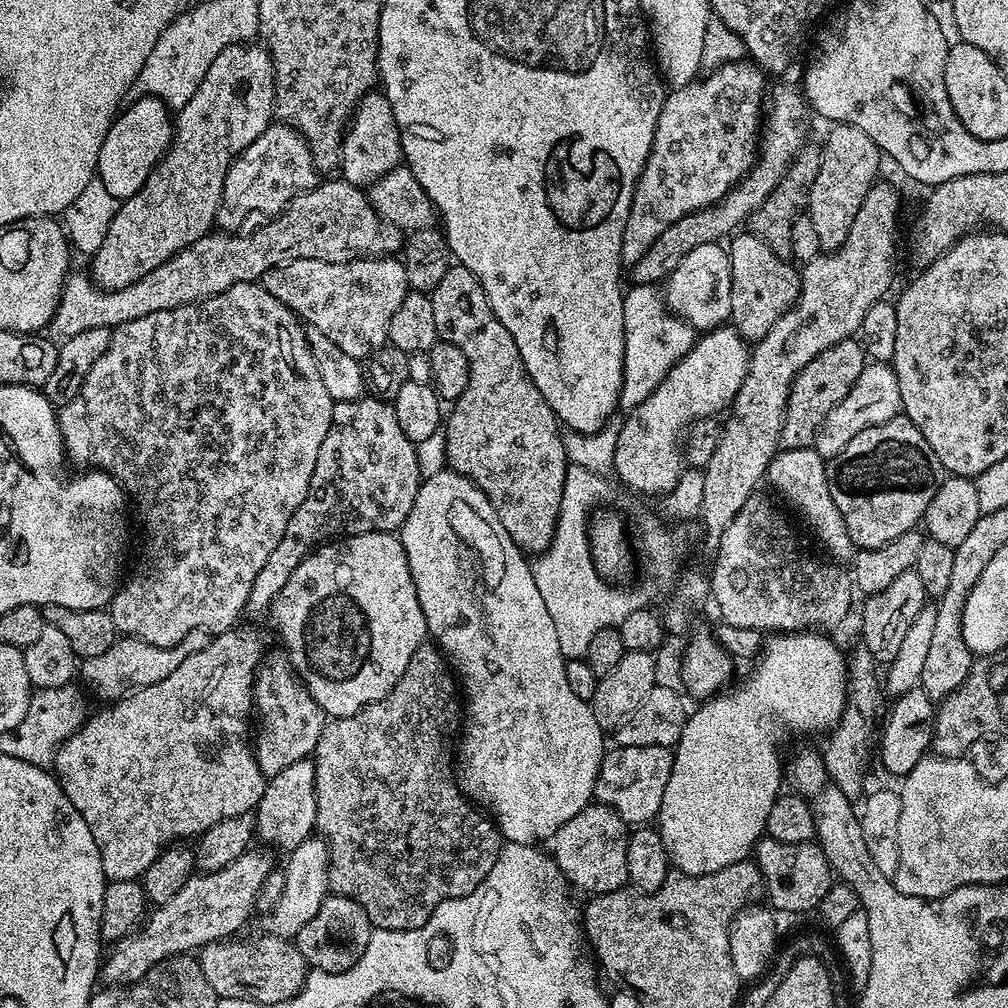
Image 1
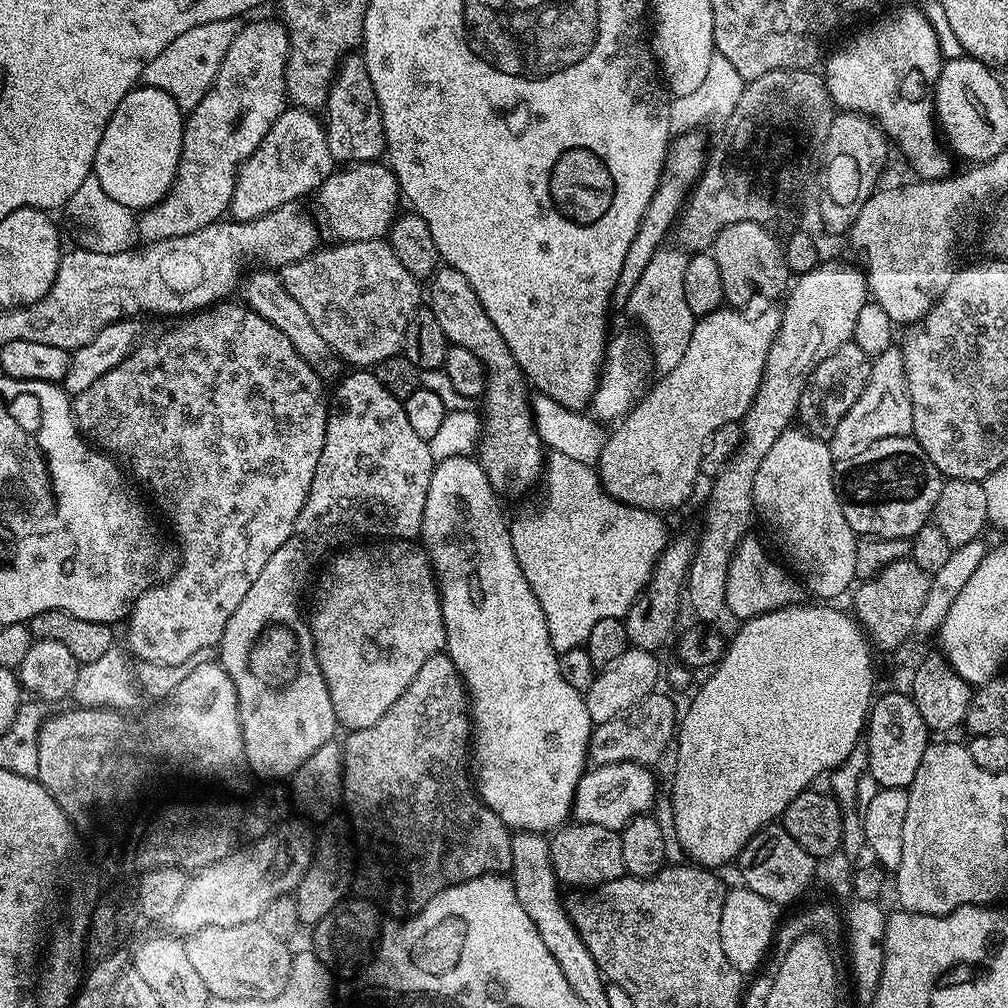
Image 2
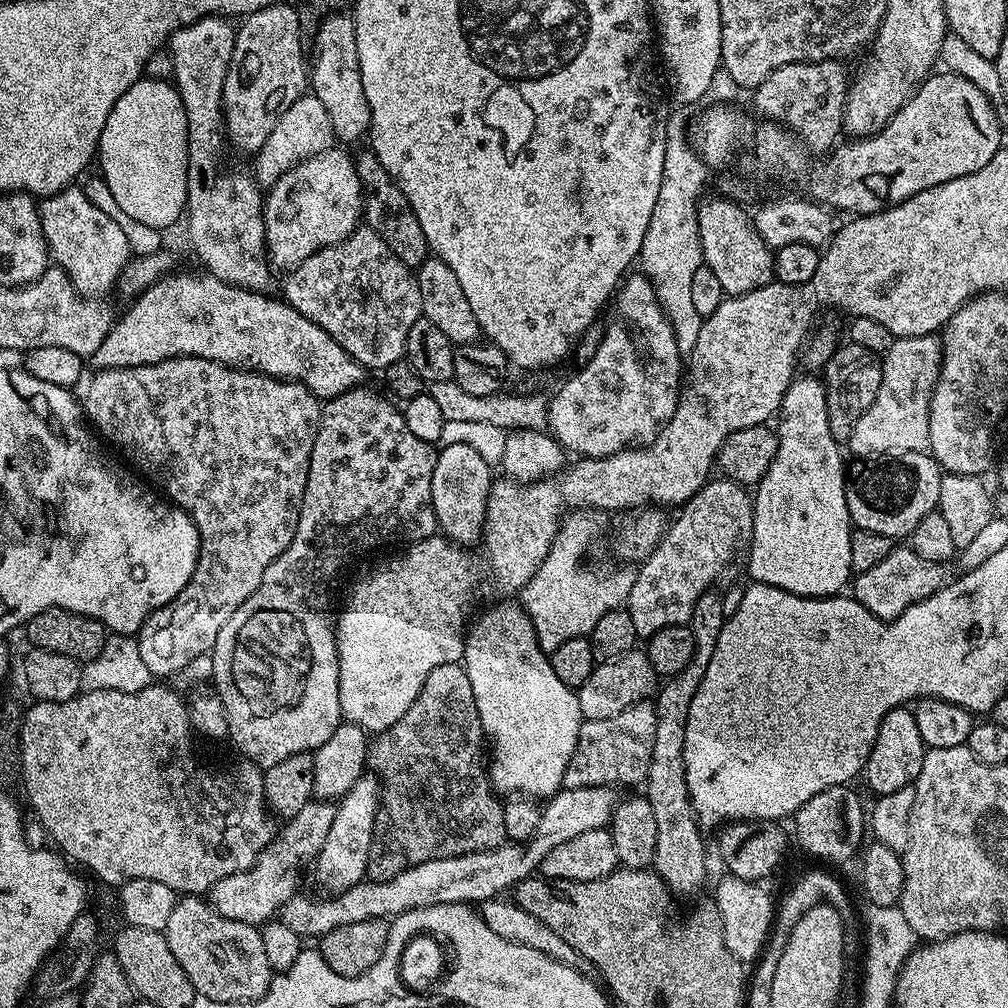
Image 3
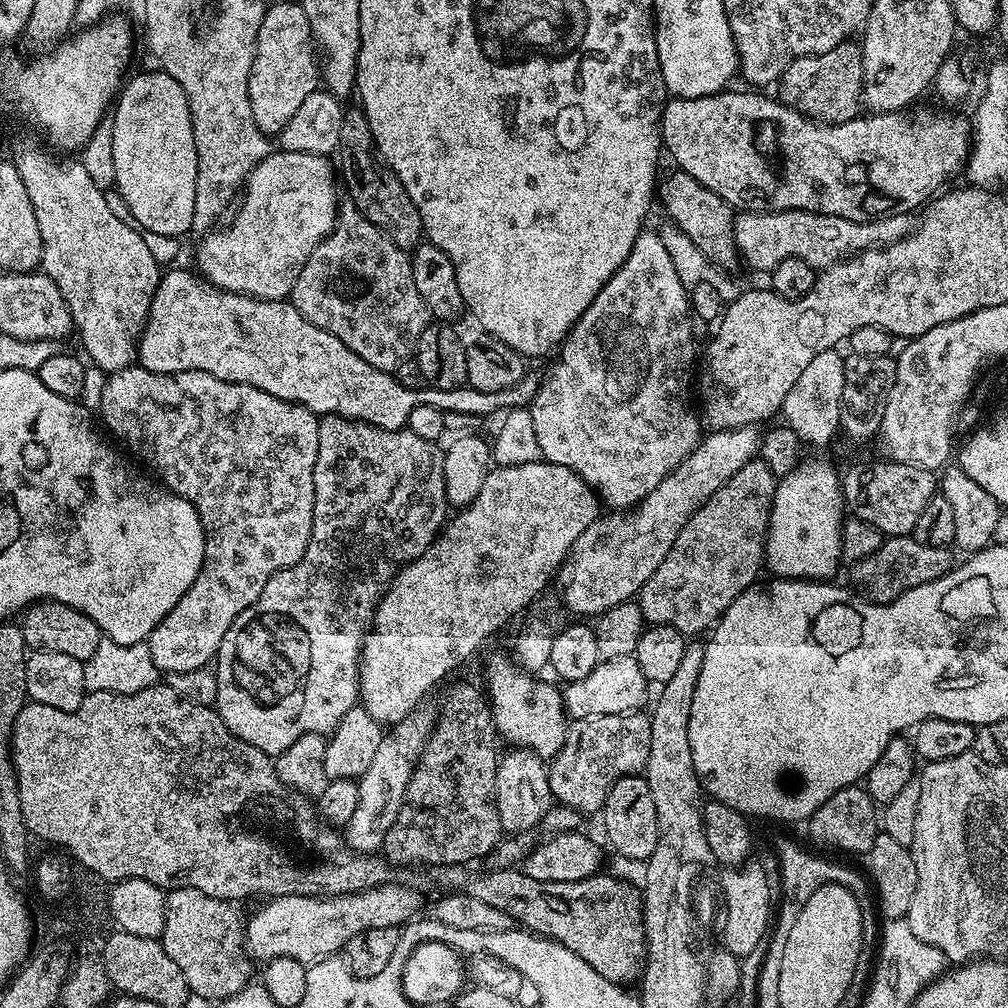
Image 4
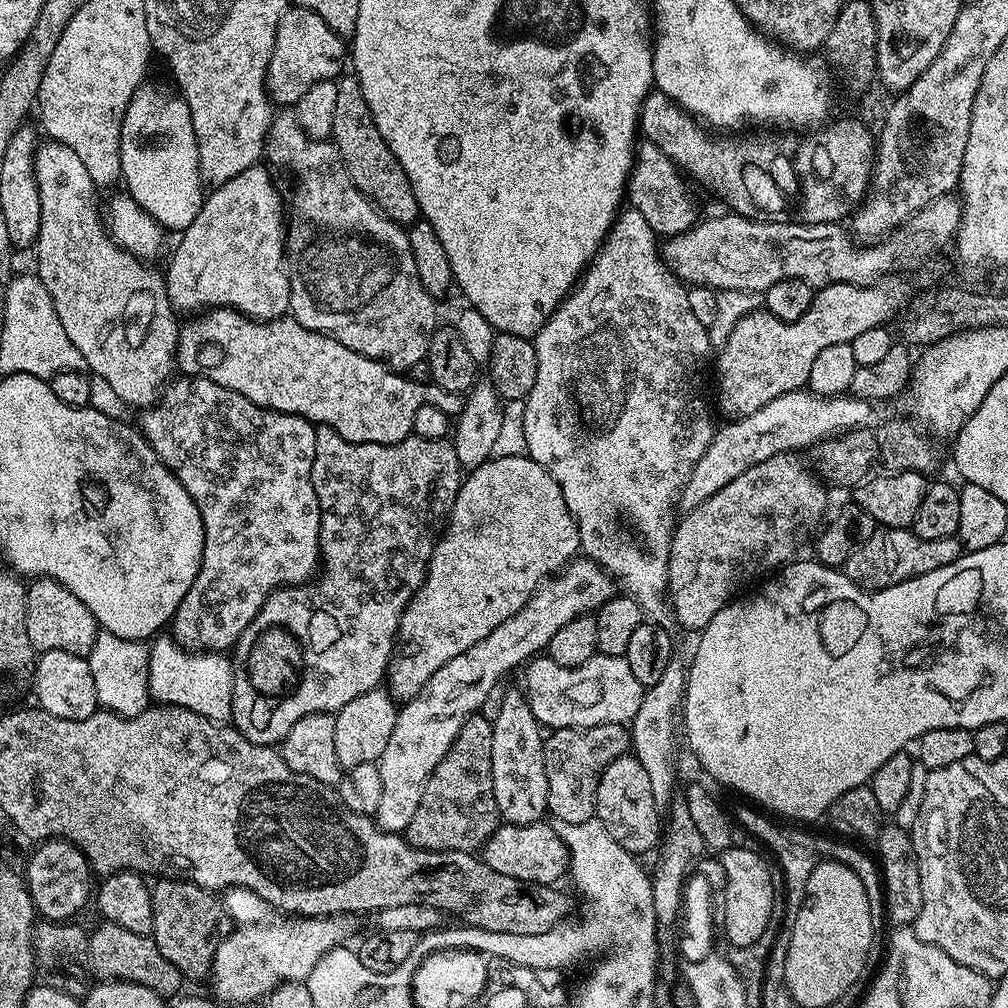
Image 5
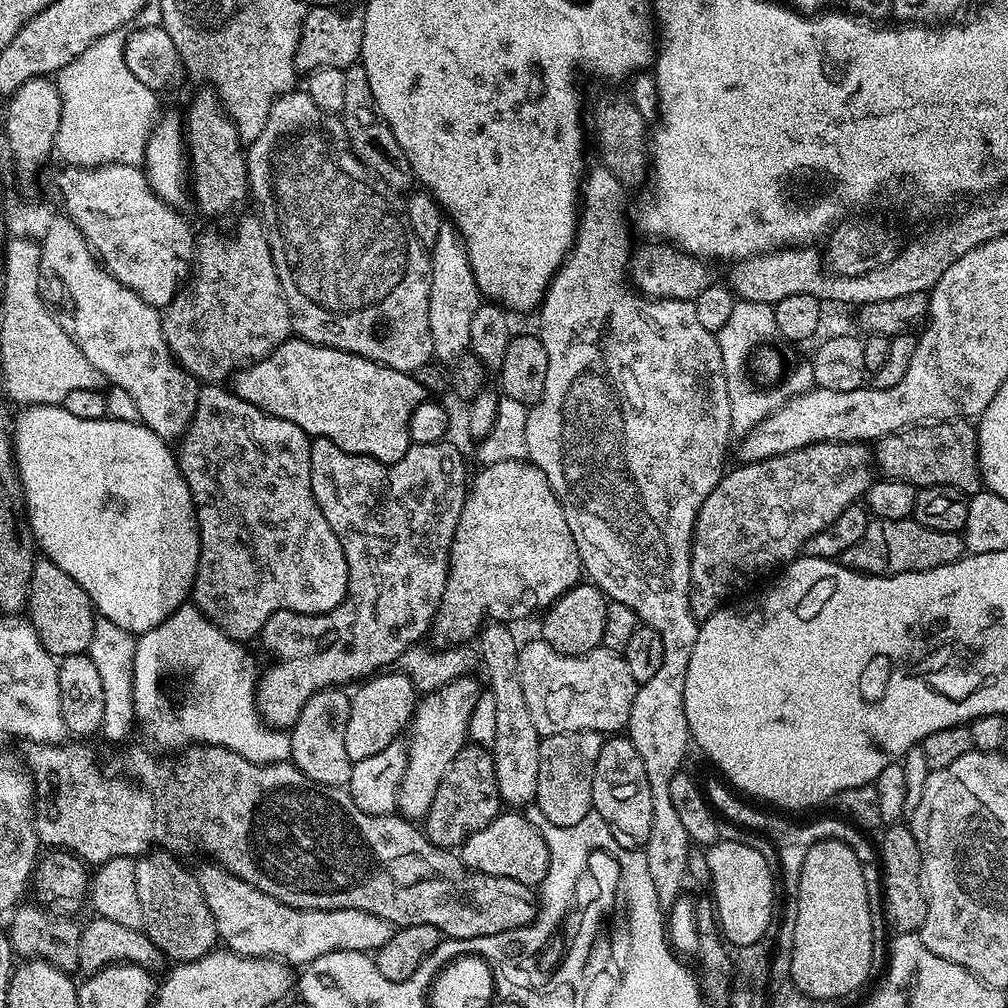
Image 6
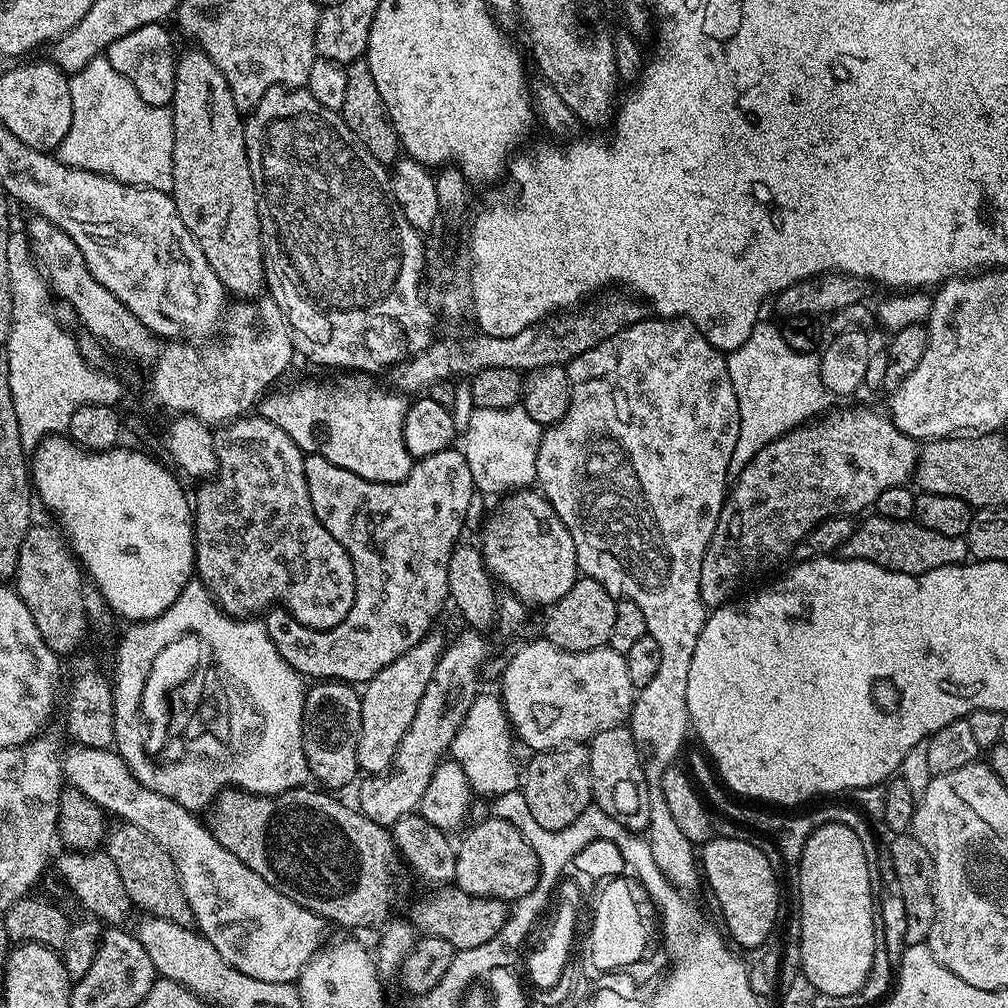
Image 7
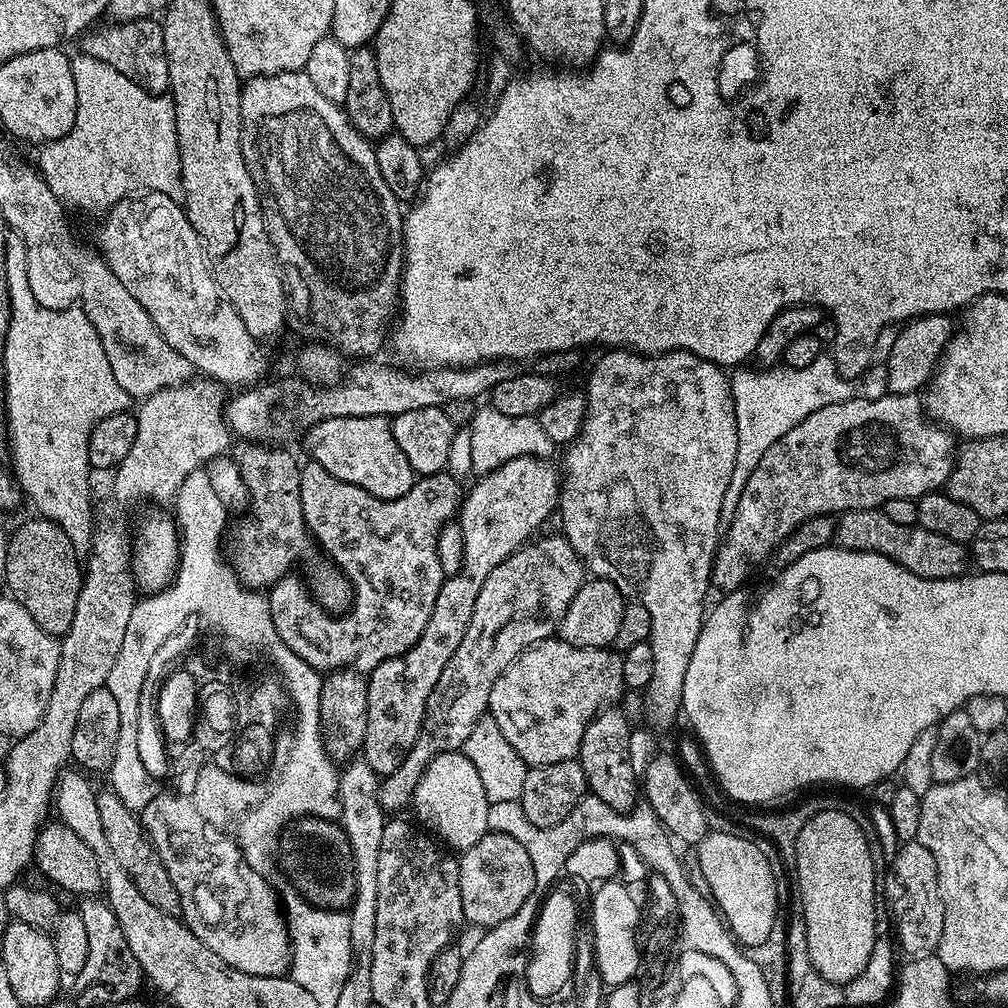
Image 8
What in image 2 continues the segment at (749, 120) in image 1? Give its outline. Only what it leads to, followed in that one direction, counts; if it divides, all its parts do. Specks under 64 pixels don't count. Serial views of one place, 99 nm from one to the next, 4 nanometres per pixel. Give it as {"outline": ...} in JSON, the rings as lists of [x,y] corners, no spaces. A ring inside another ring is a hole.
{"outline":[[[703,131],[685,132],[671,141],[668,157],[664,163],[664,173],[660,176],[658,186],[654,190],[654,198],[650,198],[650,206],[646,206],[646,214],[642,214],[642,222],[638,226],[638,234],[634,234],[634,242],[630,242],[630,250],[626,250],[626,258],[622,261],[622,271],[618,274],[618,282],[614,282],[612,295],[613,313],[623,313],[630,302],[635,284],[642,277],[642,272],[654,258],[654,254],[665,243],[664,235],[669,235],[677,221],[678,213],[685,207],[694,185],[704,173],[706,148],[704,152]]]}

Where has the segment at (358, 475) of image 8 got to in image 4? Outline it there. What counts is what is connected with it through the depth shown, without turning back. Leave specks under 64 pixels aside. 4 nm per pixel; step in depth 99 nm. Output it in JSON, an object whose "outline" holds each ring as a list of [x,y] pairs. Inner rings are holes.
{"outline":[[[173,267],[173,272],[165,271],[160,277],[160,284],[152,298],[148,320],[138,343],[139,367],[151,372],[174,374],[175,372],[205,372],[214,374],[226,382],[238,382],[266,390],[274,398],[289,400],[306,406],[320,416],[344,416],[348,420],[361,420],[363,424],[373,424],[386,430],[404,428],[410,418],[410,410],[416,404],[434,406],[444,412],[467,412],[473,418],[488,416],[491,412],[513,408],[528,408],[540,389],[541,377],[526,374],[506,390],[483,392],[467,386],[446,390],[425,386],[416,391],[407,389],[396,380],[391,372],[383,372],[370,362],[358,358],[334,334],[314,326],[288,300],[260,300],[256,296],[243,296],[240,292],[231,292],[219,288],[195,271],[187,272],[184,268]]]}

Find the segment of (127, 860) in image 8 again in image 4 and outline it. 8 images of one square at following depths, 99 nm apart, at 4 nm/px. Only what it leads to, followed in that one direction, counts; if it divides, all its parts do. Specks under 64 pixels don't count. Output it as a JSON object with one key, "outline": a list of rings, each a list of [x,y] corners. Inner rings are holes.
{"outline":[[[173,888],[167,898],[162,943],[166,954],[170,954],[178,970],[182,970],[189,993],[207,1000],[227,1000],[249,987],[248,975],[253,965],[242,955],[246,948],[246,928],[232,909],[235,907],[227,900],[210,898],[210,894],[193,888]]]}

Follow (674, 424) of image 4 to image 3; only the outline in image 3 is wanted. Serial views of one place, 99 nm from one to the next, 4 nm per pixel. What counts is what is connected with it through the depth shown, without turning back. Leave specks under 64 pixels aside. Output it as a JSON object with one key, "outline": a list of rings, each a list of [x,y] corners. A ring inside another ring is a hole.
{"outline":[[[644,274],[638,276],[629,275],[627,279],[621,283],[615,297],[614,303],[611,305],[612,317],[608,320],[608,325],[604,328],[604,337],[599,337],[596,345],[596,352],[590,357],[587,357],[585,366],[581,372],[576,372],[560,389],[556,392],[556,397],[551,397],[548,400],[548,414],[550,417],[550,432],[556,437],[560,443],[561,448],[567,450],[569,453],[577,452],[575,455],[580,458],[591,458],[597,460],[603,456],[609,456],[615,452],[621,452],[623,448],[635,445],[645,436],[651,438],[672,419],[676,403],[680,400],[680,389],[682,387],[682,353],[678,350],[678,342],[674,338],[674,330],[670,326],[670,322],[666,318],[666,314],[662,306],[656,300],[655,286],[652,281]]]}

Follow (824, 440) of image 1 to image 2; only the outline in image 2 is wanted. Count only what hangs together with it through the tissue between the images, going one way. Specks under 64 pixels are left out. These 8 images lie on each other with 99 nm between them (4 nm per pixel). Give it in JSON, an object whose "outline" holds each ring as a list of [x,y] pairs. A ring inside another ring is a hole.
{"outline":[[[893,346],[872,360],[872,373],[866,384],[866,390],[862,390],[858,402],[854,402],[854,406],[846,410],[846,418],[842,418],[842,422],[838,422],[838,426],[831,429],[832,459],[843,462],[854,458],[854,454],[862,454],[866,446],[882,442],[882,438],[909,435],[913,422],[914,414],[906,380],[904,353],[899,347]]]}

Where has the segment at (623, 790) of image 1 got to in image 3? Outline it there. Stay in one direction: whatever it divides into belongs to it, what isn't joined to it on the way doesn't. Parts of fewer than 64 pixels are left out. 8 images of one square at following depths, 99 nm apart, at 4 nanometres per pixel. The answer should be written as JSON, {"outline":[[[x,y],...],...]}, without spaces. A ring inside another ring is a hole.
{"outline":[[[582,786],[565,787],[543,805],[537,832],[524,843],[505,842],[496,849],[482,850],[480,853],[462,853],[460,856],[439,857],[422,862],[413,868],[377,879],[377,884],[361,882],[339,894],[329,895],[328,900],[311,900],[308,896],[297,894],[282,909],[282,922],[301,938],[316,936],[322,938],[338,926],[350,922],[362,922],[377,918],[401,916],[415,908],[425,908],[435,904],[461,904],[483,902],[499,897],[507,890],[515,889],[523,880],[529,879],[539,869],[541,862],[562,842],[586,834],[586,830],[605,827],[612,819],[618,803],[611,787]]]}

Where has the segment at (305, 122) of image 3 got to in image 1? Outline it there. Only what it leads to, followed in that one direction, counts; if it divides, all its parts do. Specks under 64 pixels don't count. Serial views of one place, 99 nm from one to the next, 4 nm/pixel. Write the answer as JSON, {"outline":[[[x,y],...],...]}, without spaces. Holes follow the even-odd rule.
{"outline":[[[273,122],[228,167],[215,227],[229,234],[235,233],[243,226],[247,216],[255,212],[279,214],[295,196],[309,192],[317,183],[318,173],[308,144],[290,125]]]}

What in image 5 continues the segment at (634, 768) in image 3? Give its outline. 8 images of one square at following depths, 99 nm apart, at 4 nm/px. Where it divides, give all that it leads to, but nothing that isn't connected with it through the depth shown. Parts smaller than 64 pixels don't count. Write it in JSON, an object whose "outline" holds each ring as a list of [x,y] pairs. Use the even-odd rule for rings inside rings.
{"outline":[[[603,724],[589,728],[558,728],[547,733],[544,741],[546,783],[549,787],[549,813],[557,816],[564,824],[582,825],[596,814],[596,795],[602,770],[614,762],[614,758],[625,755],[630,748],[630,732],[622,724]]]}

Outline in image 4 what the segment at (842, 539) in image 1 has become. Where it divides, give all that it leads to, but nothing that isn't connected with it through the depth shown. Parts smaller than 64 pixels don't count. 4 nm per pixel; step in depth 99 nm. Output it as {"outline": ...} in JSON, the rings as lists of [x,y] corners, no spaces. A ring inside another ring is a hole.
{"outline":[[[836,348],[826,350],[802,370],[798,382],[794,382],[790,394],[782,409],[783,423],[794,430],[801,445],[828,444],[840,432],[840,407],[842,406],[842,386],[844,385],[843,355],[839,356]],[[801,459],[794,470],[790,470],[790,474],[779,477],[776,489],[774,490],[774,498],[772,499],[772,513],[770,514],[770,522],[768,523],[768,534],[764,541],[764,558],[766,561],[767,571],[772,571],[773,577],[781,580],[819,580],[827,581],[836,572],[836,567],[841,567],[840,551],[842,550],[842,526],[846,519],[846,505],[844,503],[844,489],[842,487],[842,476],[832,464],[827,464],[824,460],[808,460]]]}

